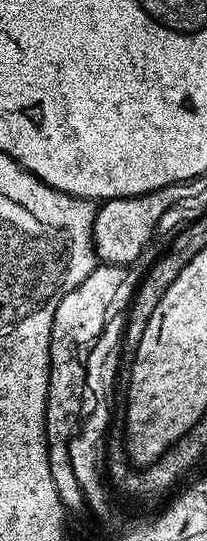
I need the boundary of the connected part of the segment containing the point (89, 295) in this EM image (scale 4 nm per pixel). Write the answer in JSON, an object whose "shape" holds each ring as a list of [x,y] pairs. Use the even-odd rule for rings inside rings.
{"shape":[[[101,263],[94,267],[91,274],[83,277],[79,286],[71,289],[71,293],[67,293],[63,301],[59,301],[59,309],[55,309],[55,321],[51,325],[45,436],[49,450],[51,478],[55,480],[59,501],[63,501],[63,505],[70,512],[83,507],[82,491],[72,471],[71,458],[68,457],[68,445],[69,439],[79,426],[79,416],[82,414],[81,398],[86,398],[87,395],[85,358],[114,310],[113,302],[116,301],[117,294],[125,283],[125,273],[127,273],[125,267],[116,267],[114,263]],[[77,414],[79,414],[78,417]]]}

